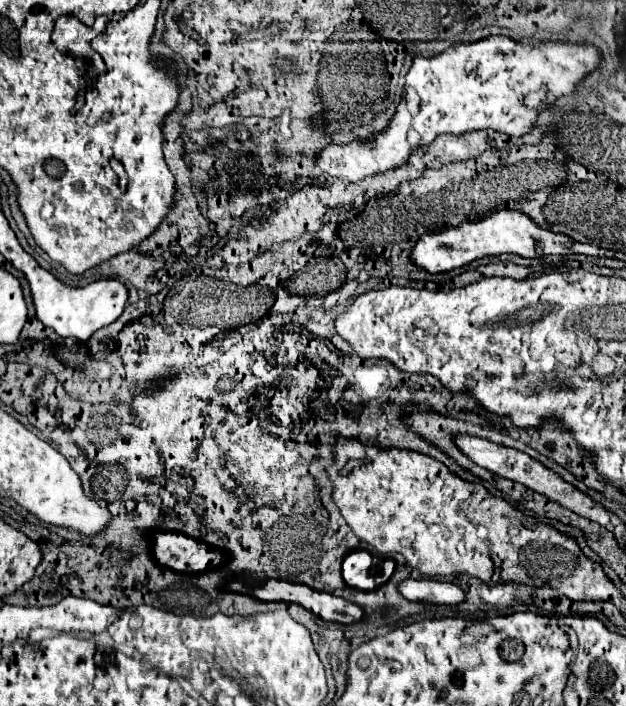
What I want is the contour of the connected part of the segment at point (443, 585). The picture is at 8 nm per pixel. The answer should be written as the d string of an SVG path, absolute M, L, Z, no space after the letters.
M406 578L398 584L398 592L406 600L414 600L414 602L430 600L434 604L460 604L464 600L464 592L460 590L460 586L432 578L420 578L420 580Z

